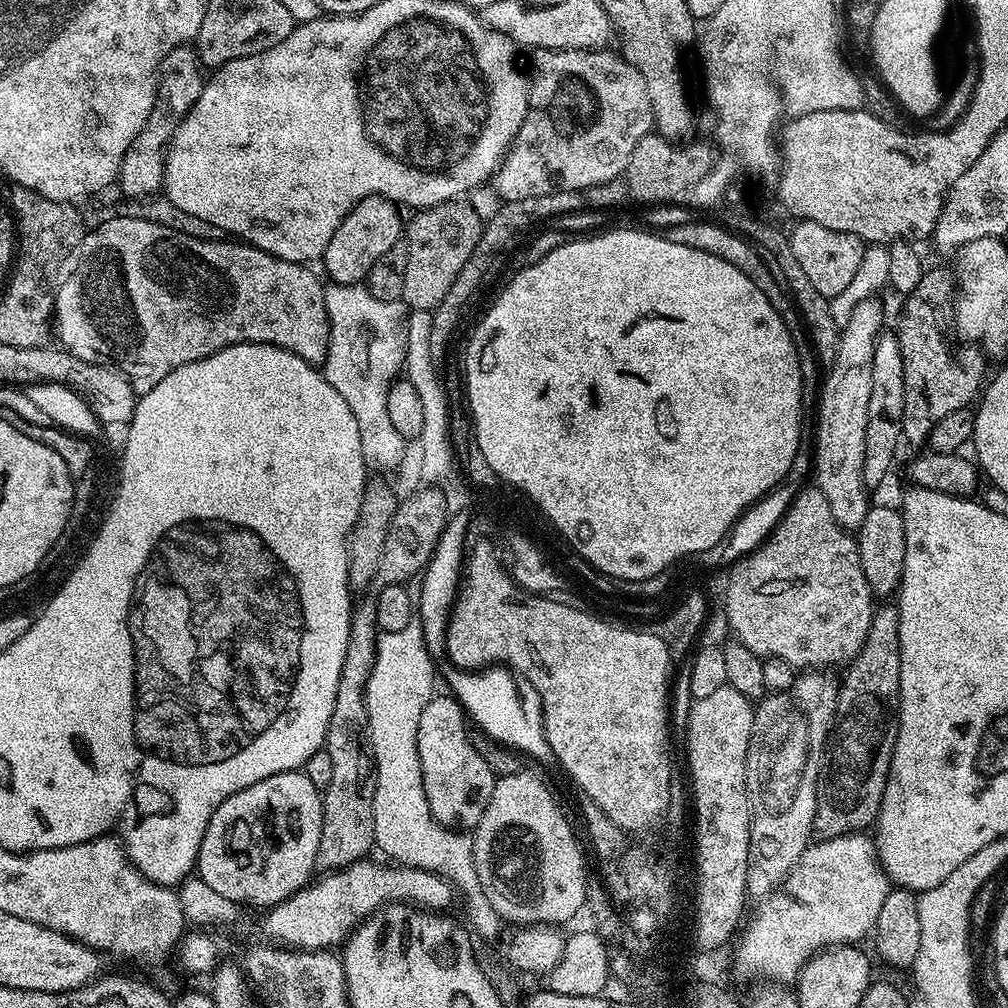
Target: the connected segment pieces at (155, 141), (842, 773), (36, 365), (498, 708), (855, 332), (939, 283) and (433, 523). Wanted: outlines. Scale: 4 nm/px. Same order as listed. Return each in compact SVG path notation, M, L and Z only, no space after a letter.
M191 43L180 44L170 50L170 54L166 54L166 58L160 63L159 75L156 104L150 110L150 118L146 118L146 126L138 134L138 138L134 138L130 150L126 150L124 164L120 167L118 188L121 188L128 198L155 196L163 189L164 153L168 150L176 127L198 102L206 79L199 51Z
M888 603L873 611L866 642L839 685L828 769L816 788L816 810L811 813L815 835L826 840L859 833L880 813L900 729L900 609Z
M52 347L22 348L22 354L18 356L18 362L20 362L18 386L44 383L61 384L80 395L102 425L121 424L124 426L131 421L132 415L136 413L138 393L132 387L132 382L126 373L121 372L111 363L91 364L78 358L73 352L64 351L63 347Z
M448 666L442 676L448 679L447 691L460 703L461 708L474 721L476 719L475 727L479 731L484 732L500 744L506 745L508 748L515 748L517 752L523 754L529 761L537 760L540 764L552 764L554 757L550 746L544 737L544 722L543 719L536 718L531 720L528 717L528 712L524 709L524 704L520 701L520 692L516 689L517 677L513 675L507 667L504 666L489 666L483 670L469 670L467 668L458 668L455 666Z
M871 298L855 306L840 333L840 344L830 361L832 369L826 372L818 392L820 421L816 424L814 443L814 484L829 503L834 520L853 534L860 530L870 507L869 493L864 487L864 459L874 350L884 324L884 308L878 301Z
M930 267L923 273L921 280L914 290L903 297L904 309L900 312L900 325L894 329L898 346L902 350L902 386L904 387L904 434L903 439L912 444L923 445L927 441L930 430L946 414L957 412L960 408L968 408L977 399L981 391L984 376L984 360L981 349L968 346L964 352L964 360L959 360L952 353L952 344L948 341L950 336L950 317L952 315L952 301L954 299L954 280L940 268Z
M428 486L408 500L408 504L401 503L397 507L390 530L386 534L386 546L382 550L382 562L378 564L378 574L375 578L377 585L386 584L404 584L413 578L419 577L428 565L428 560L435 553L436 544L439 542L440 535L443 532L444 525L450 517L448 508L448 500L442 493L438 492L435 487Z

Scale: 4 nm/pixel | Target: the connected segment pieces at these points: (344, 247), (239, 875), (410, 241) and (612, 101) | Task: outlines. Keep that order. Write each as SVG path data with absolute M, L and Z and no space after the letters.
M367 196L362 198L346 214L342 226L334 230L334 238L330 238L330 246L326 246L322 257L322 265L328 271L329 281L336 284L360 284L367 281L368 272L395 244L402 240L401 209L385 196Z
M303 771L279 772L262 782L254 782L254 786L246 786L246 790L226 798L212 815L200 847L198 876L213 892L243 906L253 904L267 910L273 904L282 903L313 879L323 813L321 789Z
M460 198L435 204L433 208L417 211L413 216L416 217L406 224L408 257L406 258L406 286L402 299L409 309L417 312L432 312L444 301L450 286L454 286L454 278L458 278L462 266L466 266L471 256L477 255L476 247L480 235L484 232L485 221L481 220L480 215L472 209L471 203Z
M537 48L531 53L532 72L528 86L528 113L513 140L507 156L504 157L494 177L497 196L505 201L525 200L531 196L541 196L547 192L578 192L585 188L593 188L617 179L627 169L630 158L634 154L634 146L642 142L642 138L653 131L652 103L648 93L648 83L642 78L639 70L623 55L615 56L612 50L589 50L586 48Z

